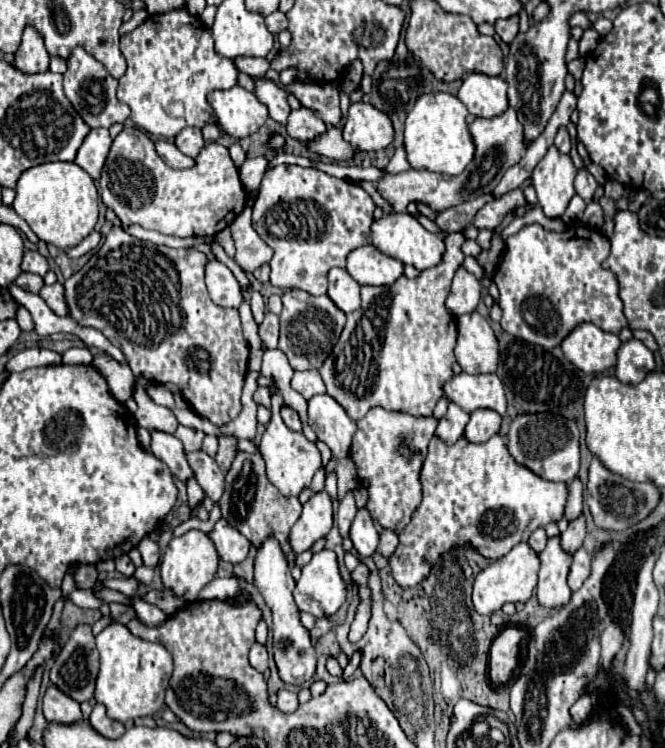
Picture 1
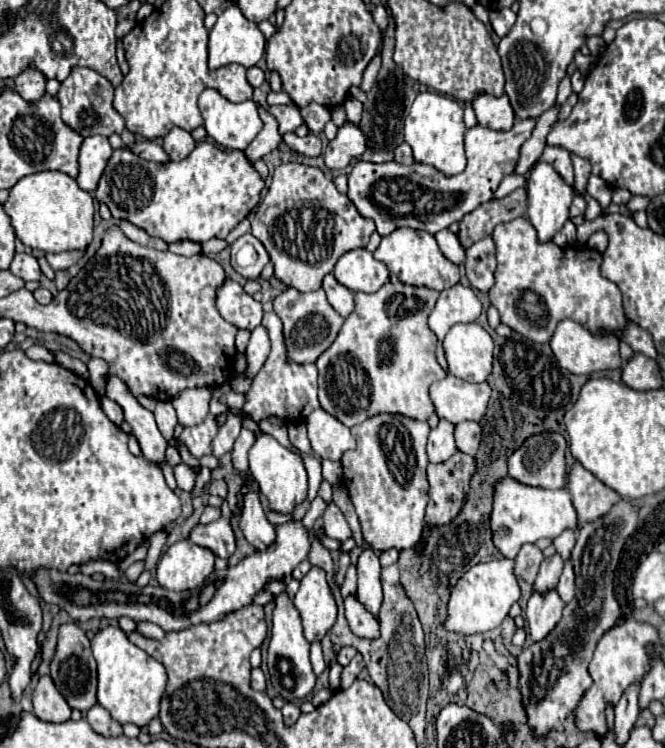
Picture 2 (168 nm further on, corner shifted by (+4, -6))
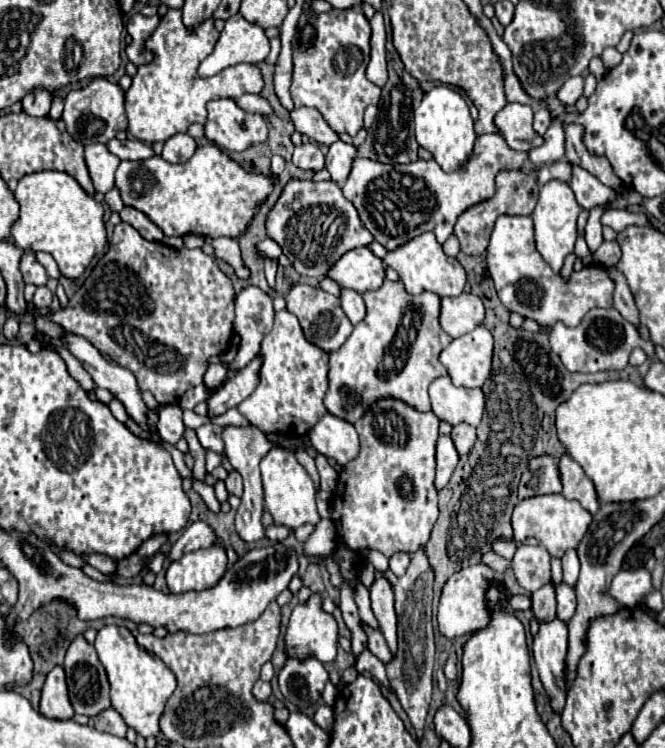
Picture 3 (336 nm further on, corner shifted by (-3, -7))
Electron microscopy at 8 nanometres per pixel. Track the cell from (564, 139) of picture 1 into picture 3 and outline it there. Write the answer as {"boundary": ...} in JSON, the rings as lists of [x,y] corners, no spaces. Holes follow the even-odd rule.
{"boundary":[[[571,165],[573,173],[571,173],[571,189],[575,193],[577,203],[583,209],[591,209],[595,205],[603,205],[609,201],[617,199],[617,193],[609,187],[605,187],[601,181],[597,181],[597,177],[593,177],[591,173],[587,173],[585,169],[581,169],[579,165]]]}

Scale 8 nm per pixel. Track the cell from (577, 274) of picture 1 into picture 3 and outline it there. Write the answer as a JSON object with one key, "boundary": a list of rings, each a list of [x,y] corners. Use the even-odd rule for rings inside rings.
{"boundary":[[[505,215],[497,219],[487,247],[487,265],[501,303],[511,313],[533,319],[541,327],[553,327],[557,321],[577,327],[591,309],[613,307],[615,281],[609,277],[607,267],[587,265],[581,271],[573,271],[569,279],[563,279],[537,253],[531,217]]]}

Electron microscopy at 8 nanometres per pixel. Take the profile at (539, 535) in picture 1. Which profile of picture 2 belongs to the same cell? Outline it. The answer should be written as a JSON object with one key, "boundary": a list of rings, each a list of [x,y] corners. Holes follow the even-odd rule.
{"boundary":[[[524,544],[520,548],[520,552],[514,556],[514,572],[516,572],[516,576],[522,578],[524,582],[532,584],[536,580],[536,574],[538,574],[538,568],[540,568],[542,560],[544,560],[544,556],[534,544]]]}

